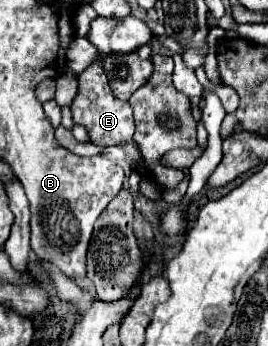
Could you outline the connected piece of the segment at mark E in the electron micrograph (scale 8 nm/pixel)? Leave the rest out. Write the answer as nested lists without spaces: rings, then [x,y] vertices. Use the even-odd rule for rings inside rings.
[[[91,64],[81,76],[79,76],[79,94],[73,100],[73,120],[75,124],[81,124],[89,132],[89,142],[97,146],[117,146],[121,142],[131,142],[135,124],[133,124],[133,110],[127,102],[115,98],[109,90],[105,72],[101,70],[101,64]]]

